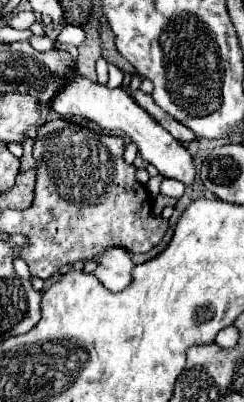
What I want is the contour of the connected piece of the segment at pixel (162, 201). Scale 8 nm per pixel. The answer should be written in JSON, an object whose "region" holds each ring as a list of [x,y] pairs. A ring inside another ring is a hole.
{"region":[[[159,194],[157,198],[153,201],[153,214],[160,215],[162,212],[162,209],[164,209],[167,206],[175,207],[177,204],[178,199],[170,198],[165,195]]]}

